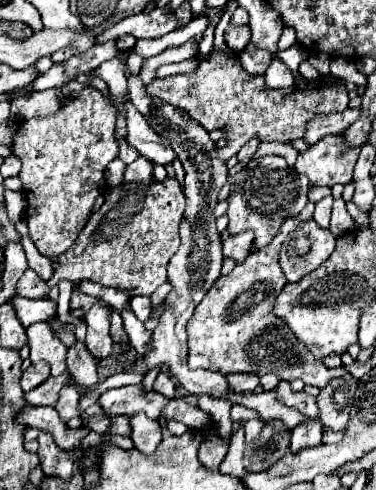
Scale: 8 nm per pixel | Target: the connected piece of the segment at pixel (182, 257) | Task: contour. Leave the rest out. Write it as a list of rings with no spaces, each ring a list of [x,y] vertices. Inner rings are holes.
[[[125,64],[125,76],[129,82],[129,100],[131,104],[147,118],[147,124],[167,138],[183,162],[185,170],[185,196],[187,196],[187,208],[181,220],[181,246],[175,252],[175,256],[169,260],[169,274],[167,282],[173,286],[173,290],[165,298],[165,310],[159,318],[157,328],[151,334],[151,350],[143,356],[147,368],[165,366],[169,374],[173,374],[181,386],[193,394],[193,396],[211,396],[211,398],[225,398],[231,388],[227,384],[227,378],[223,374],[217,374],[213,370],[191,370],[187,366],[187,332],[185,324],[191,318],[195,306],[203,300],[203,296],[209,292],[209,288],[217,282],[221,276],[221,264],[223,264],[223,246],[221,246],[221,234],[215,226],[215,214],[213,208],[217,206],[219,190],[227,182],[227,166],[223,160],[217,158],[215,142],[209,138],[207,130],[199,126],[193,118],[185,118],[183,112],[177,106],[171,106],[163,102],[161,98],[151,98],[145,90],[143,80],[139,74],[131,74]]]

